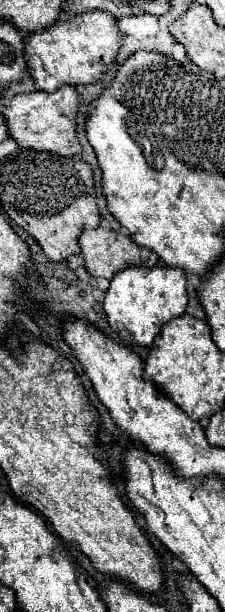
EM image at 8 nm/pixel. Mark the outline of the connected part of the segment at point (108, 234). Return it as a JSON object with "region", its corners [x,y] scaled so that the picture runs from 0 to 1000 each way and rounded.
{"region":[[[413,373],[378,376],[351,386],[351,402],[360,402],[360,418],[378,422],[378,435],[404,451],[422,454],[476,454],[493,458],[529,441],[573,438],[573,435],[627,435],[627,438],[680,438],[707,431],[707,418],[653,405],[609,402],[564,379],[520,379],[520,376],[476,376],[476,373]]]}

